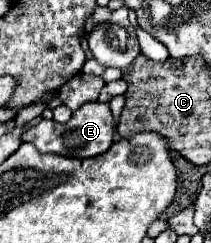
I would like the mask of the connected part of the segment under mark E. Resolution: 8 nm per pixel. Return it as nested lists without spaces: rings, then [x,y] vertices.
[[[86,103],[82,105],[68,123],[56,123],[54,119],[40,119],[38,125],[30,127],[22,139],[36,145],[40,153],[58,153],[64,157],[96,157],[110,149],[114,135],[114,117],[108,103]]]

